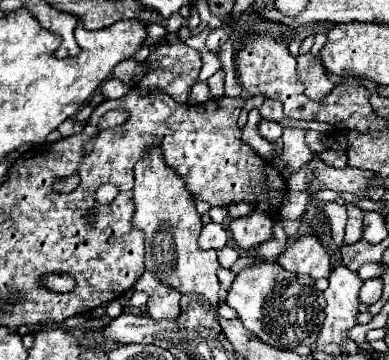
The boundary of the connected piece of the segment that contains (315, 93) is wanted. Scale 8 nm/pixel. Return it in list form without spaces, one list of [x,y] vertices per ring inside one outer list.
[[[299,55],[297,57],[297,75],[305,87],[305,95],[311,101],[323,101],[331,91],[333,83],[325,75],[325,67],[321,65],[319,57],[313,55]]]

